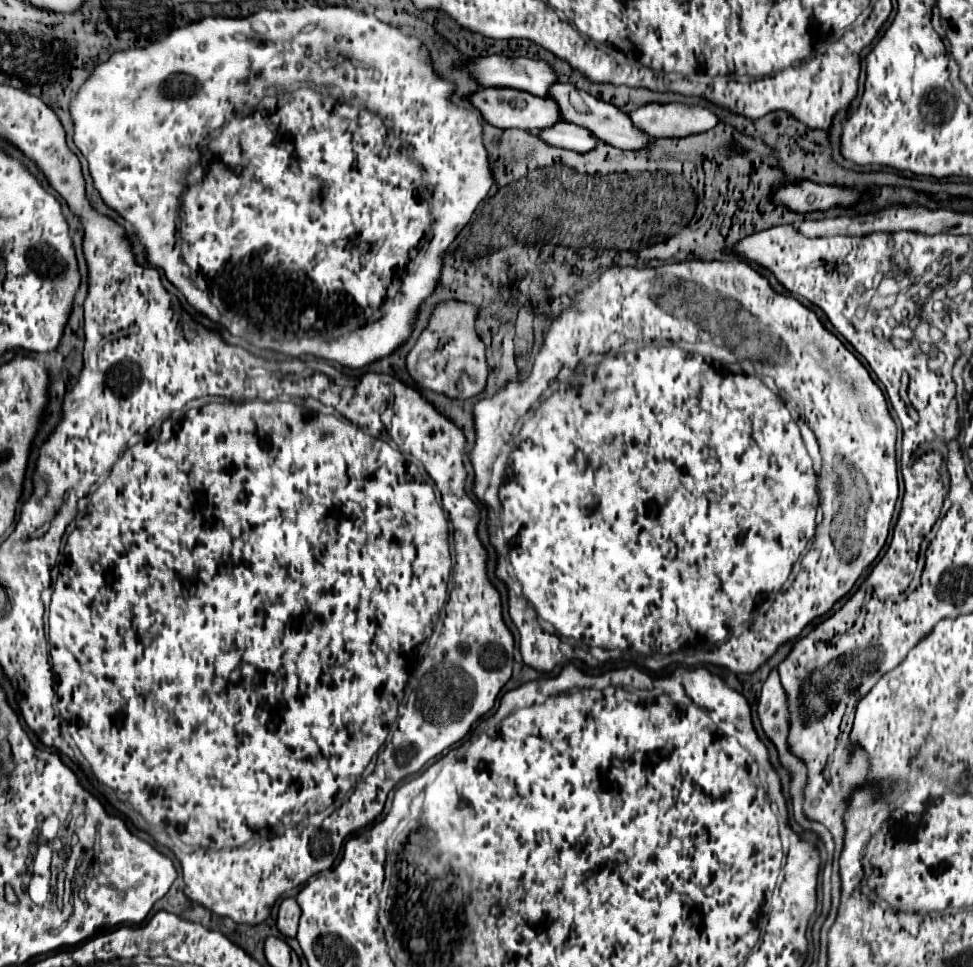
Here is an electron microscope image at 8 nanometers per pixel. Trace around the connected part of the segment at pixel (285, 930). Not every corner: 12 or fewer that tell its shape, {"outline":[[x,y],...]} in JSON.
{"outline":[[284,898],[278,908],[278,930],[294,936],[300,908],[294,898]]}

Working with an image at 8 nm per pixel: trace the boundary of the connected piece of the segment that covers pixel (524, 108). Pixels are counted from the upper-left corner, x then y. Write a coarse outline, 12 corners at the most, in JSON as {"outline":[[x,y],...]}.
{"outline":[[480,88],[470,102],[496,128],[544,130],[562,122],[552,98]]}

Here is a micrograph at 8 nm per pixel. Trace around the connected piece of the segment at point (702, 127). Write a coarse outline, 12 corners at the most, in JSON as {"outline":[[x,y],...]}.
{"outline":[[644,104],[630,118],[652,138],[708,132],[704,106]]}

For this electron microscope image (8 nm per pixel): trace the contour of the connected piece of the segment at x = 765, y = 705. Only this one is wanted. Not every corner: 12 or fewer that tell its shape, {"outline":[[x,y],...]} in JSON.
{"outline":[[776,670],[758,698],[768,740],[786,754],[786,696]]}

